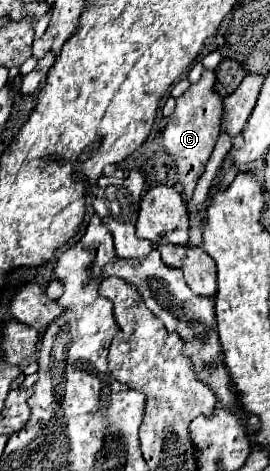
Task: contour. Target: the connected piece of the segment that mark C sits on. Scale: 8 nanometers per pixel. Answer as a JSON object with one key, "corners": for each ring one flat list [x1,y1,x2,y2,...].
{"corners":[[206,69,202,73,200,81,190,85,190,89,176,99,176,109,174,109,172,117,168,119,168,125,162,133,164,149,176,161,178,185,186,199,192,197,196,183,198,183,200,175,204,173,204,165,206,165,208,157,212,155,216,137,220,133,220,121,222,121,222,113,224,113,224,107,222,107,224,97,216,97,216,93,212,93,212,81,216,81,216,75,214,75,214,71]]}

